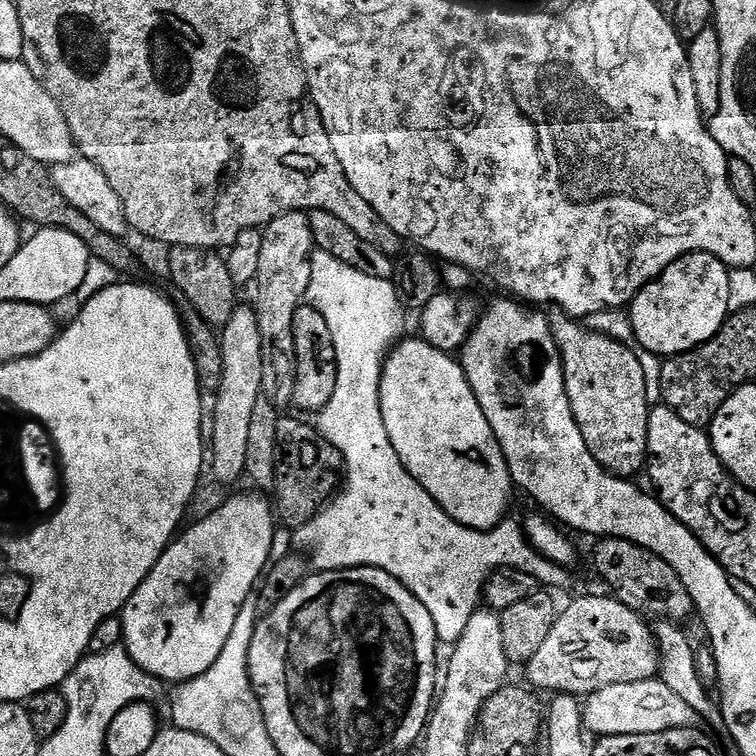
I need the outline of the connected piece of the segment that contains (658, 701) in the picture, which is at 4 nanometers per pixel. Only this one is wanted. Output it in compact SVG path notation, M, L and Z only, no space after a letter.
M663 680L622 682L618 686L602 686L583 701L584 727L593 737L629 736L630 734L662 734L675 728L697 727L698 717L679 694L674 694Z

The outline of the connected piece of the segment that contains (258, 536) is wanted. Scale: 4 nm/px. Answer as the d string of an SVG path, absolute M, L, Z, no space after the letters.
M232 496L197 524L190 524L173 539L162 558L158 558L154 570L150 570L142 586L134 590L122 613L122 647L146 674L172 686L198 678L198 674L206 674L206 670L214 666L238 619L240 608L257 587L256 579L265 575L273 559L272 543L278 529L273 505L260 496Z

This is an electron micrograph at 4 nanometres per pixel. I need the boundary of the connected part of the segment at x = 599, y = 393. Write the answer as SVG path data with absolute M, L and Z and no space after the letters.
M559 310L553 313L550 323L554 342L560 348L566 394L570 398L574 422L578 422L578 430L582 430L590 454L594 454L607 472L636 478L648 463L650 411L646 374L642 374L639 355L622 342L590 330L579 319Z

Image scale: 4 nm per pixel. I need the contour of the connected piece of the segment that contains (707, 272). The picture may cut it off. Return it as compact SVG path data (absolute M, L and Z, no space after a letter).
M691 252L682 258L678 258L666 270L657 276L651 284L641 288L630 305L630 315L636 343L643 351L652 352L654 355L667 358L677 356L683 352L694 350L702 346L710 338L718 334L718 330L724 325L730 313L730 269L723 264L714 254L705 252Z

